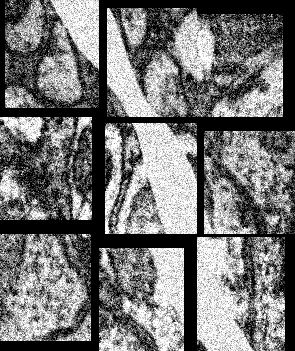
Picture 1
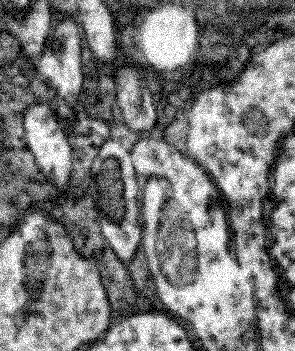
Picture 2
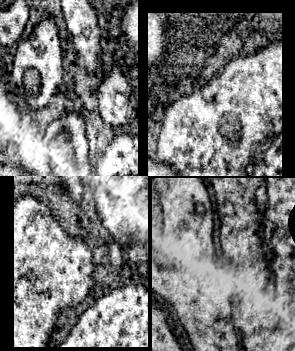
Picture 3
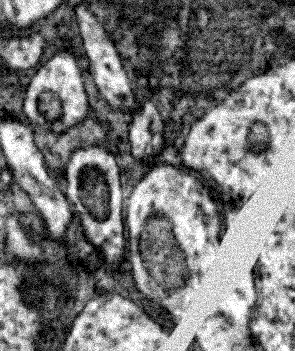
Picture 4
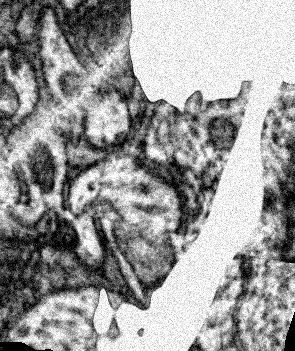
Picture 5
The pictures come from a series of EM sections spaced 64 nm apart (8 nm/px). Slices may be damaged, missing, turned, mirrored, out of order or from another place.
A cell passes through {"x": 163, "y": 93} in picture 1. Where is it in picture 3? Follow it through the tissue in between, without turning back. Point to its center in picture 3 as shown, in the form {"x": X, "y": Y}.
{"x": 117, "y": 103}

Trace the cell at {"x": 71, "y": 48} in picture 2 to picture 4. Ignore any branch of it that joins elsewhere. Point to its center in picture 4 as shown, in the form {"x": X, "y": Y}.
{"x": 59, "y": 75}

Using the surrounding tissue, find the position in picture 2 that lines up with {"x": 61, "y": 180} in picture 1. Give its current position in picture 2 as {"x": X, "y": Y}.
{"x": 88, "y": 198}

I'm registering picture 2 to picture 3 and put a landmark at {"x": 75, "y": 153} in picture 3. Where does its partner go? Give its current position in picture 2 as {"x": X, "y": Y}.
{"x": 123, "y": 188}

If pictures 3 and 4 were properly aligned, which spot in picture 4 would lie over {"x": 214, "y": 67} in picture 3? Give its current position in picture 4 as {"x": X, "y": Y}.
{"x": 243, "y": 72}

